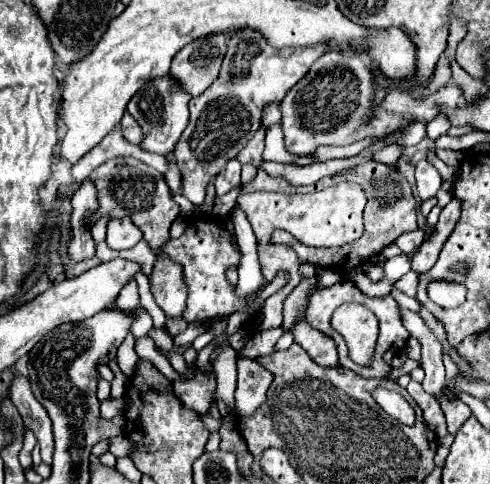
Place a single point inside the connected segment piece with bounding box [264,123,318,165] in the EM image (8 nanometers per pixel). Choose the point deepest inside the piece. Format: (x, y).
(274, 151)

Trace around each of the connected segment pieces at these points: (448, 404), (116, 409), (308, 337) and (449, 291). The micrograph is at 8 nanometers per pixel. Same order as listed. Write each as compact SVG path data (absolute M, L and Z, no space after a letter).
M444 399L442 401L442 411L446 415L446 421L448 421L448 433L456 435L456 431L460 429L460 425L464 423L464 419L468 419L468 415L472 415L470 407L464 405L462 401L448 401Z
M102 401L100 403L100 419L112 419L114 415L118 415L122 411L122 401Z
M306 321L296 323L296 325L292 327L292 335L294 335L294 341L296 341L298 345L302 345L302 347L308 351L308 355L310 355L318 365L324 365L324 367L338 365L336 343L334 343L328 335L324 335L324 333L312 329L312 327L308 327Z
M434 281L428 285L428 295L430 299L448 309L448 307L454 307L454 305L460 305L466 297L466 289L460 285L460 283L444 283L444 281Z

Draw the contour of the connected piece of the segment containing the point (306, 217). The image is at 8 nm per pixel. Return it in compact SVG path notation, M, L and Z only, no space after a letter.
M338 183L334 187L328 187L328 189L312 193L312 195L294 195L292 197L292 195L266 193L266 191L248 193L248 195L238 197L238 205L244 207L244 211L248 213L248 221L252 225L252 229L256 231L260 265L262 265L264 277L270 281L280 271L284 271L288 275L288 283L280 291L276 291L272 297L268 297L264 301L264 305L252 313L254 329L262 331L262 329L270 329L270 327L280 327L282 303L284 303L286 295L298 285L298 281L300 281L298 267L302 263L296 259L296 253L292 251L292 247L270 245L268 237L272 235L274 229L284 229L284 231L292 233L298 241L302 241L304 245L310 245L310 247L339 247L352 243L360 237L366 195L364 195L362 187L356 183Z

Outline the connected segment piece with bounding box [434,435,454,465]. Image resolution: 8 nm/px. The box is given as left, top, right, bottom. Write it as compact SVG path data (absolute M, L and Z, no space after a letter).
M446 435L444 439L442 439L442 443L440 443L440 447L438 447L438 453L436 453L436 465L444 465L444 461L446 461L446 455L448 455L448 449L450 449L450 445L452 445L452 441L454 441L454 437L452 435Z

